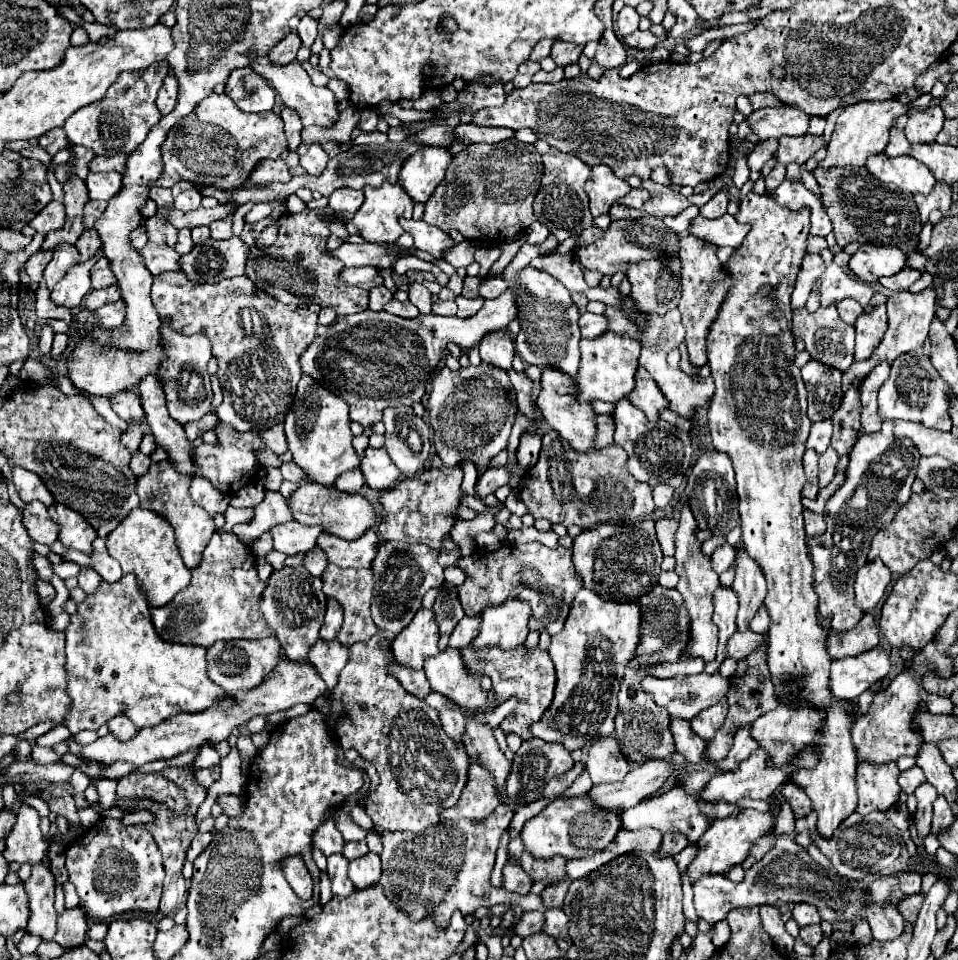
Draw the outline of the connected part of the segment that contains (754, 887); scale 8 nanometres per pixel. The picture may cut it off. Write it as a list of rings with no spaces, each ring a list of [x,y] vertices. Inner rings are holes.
[[[795,833],[781,835],[777,845],[751,869],[745,871],[741,883],[733,883],[723,875],[703,875],[693,883],[693,903],[697,915],[709,925],[725,919],[727,913],[735,907],[755,907],[755,905],[785,905],[785,903],[811,903],[819,909],[825,921],[851,921],[855,923],[861,917],[863,891],[857,883],[843,879],[837,871],[819,867],[809,853],[795,843]]]

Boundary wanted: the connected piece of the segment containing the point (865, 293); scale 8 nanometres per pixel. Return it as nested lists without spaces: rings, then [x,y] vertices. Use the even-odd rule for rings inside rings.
[[[832,263],[817,279],[821,283],[821,305],[839,303],[847,297],[857,299],[861,305],[867,305],[877,293],[869,283],[859,281],[844,268]]]

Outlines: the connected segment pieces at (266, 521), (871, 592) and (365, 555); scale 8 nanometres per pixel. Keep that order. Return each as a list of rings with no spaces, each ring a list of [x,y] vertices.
[[[267,491],[265,499],[255,507],[255,517],[249,523],[235,525],[233,533],[239,537],[241,543],[251,545],[261,533],[287,521],[295,521],[287,499],[281,493]]]
[[[875,559],[857,571],[855,605],[863,611],[873,611],[885,597],[887,585],[891,583],[891,571],[887,571],[883,565],[885,563],[881,559]]]
[[[371,529],[367,533],[363,533],[359,539],[355,541],[345,541],[339,539],[335,535],[319,535],[317,545],[327,553],[329,563],[337,565],[337,567],[371,567],[373,559],[377,557],[379,551],[379,535]]]

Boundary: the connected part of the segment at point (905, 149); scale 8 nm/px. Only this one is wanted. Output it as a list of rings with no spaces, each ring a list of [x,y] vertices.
[[[901,115],[899,121],[895,121],[895,127],[891,129],[891,139],[889,139],[889,145],[885,147],[885,155],[891,159],[911,153],[911,143],[907,141],[907,137],[903,133],[905,125],[907,125],[907,115]]]

